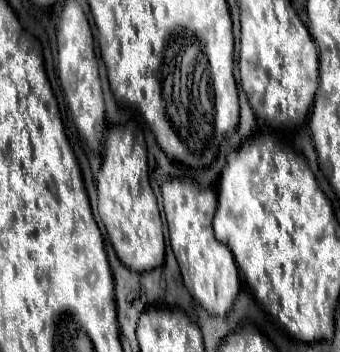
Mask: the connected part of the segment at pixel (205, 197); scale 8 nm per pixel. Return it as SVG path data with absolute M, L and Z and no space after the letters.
M169 178L163 186L163 210L169 226L169 242L181 268L181 278L189 294L213 316L225 316L239 292L239 270L231 258L231 250L215 240L211 230L211 218L215 214L215 192L201 188L195 182Z

